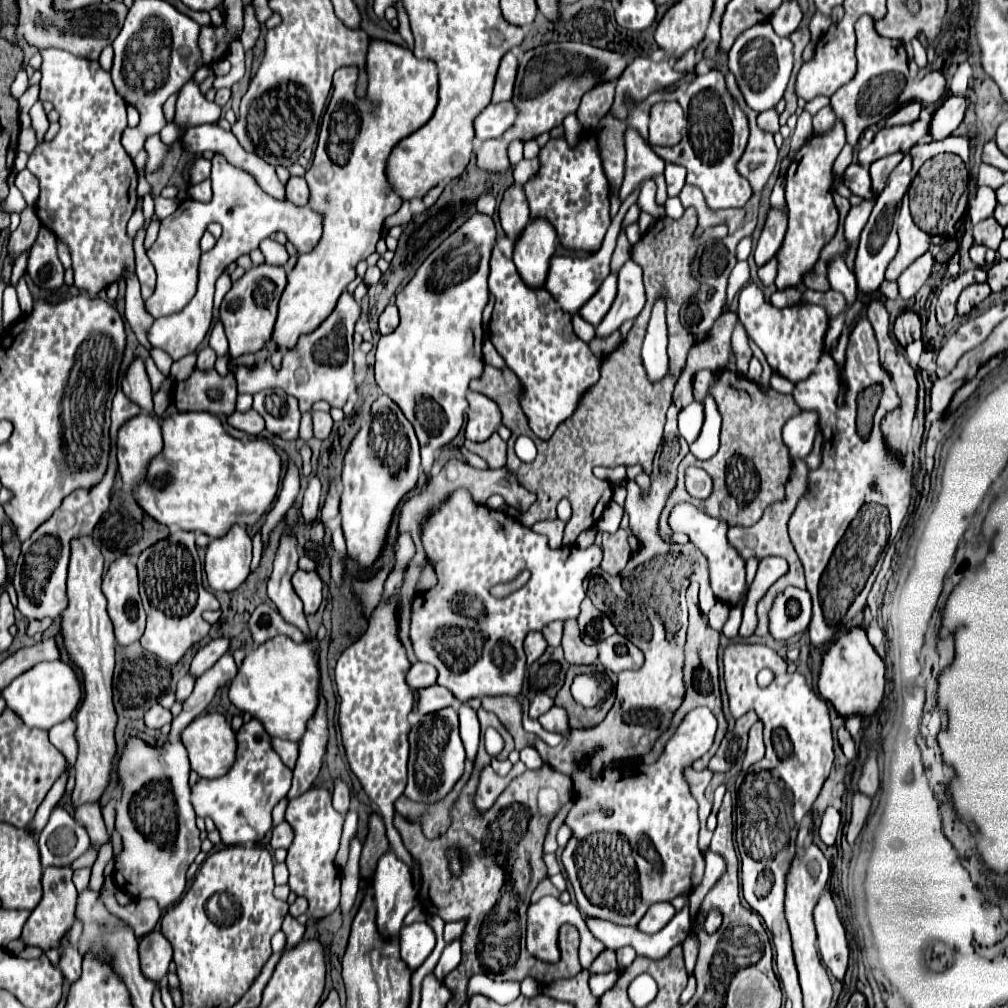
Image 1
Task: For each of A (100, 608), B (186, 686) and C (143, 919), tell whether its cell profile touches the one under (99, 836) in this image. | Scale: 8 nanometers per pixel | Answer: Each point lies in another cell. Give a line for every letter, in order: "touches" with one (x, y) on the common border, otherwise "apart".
A: touches (86, 803)
B: apart
C: apart

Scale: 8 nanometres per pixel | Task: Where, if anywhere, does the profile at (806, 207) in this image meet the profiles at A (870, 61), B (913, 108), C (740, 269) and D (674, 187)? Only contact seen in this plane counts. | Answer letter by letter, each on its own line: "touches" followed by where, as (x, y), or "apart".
A: touches (843, 129)
B: apart
C: apart
D: apart

